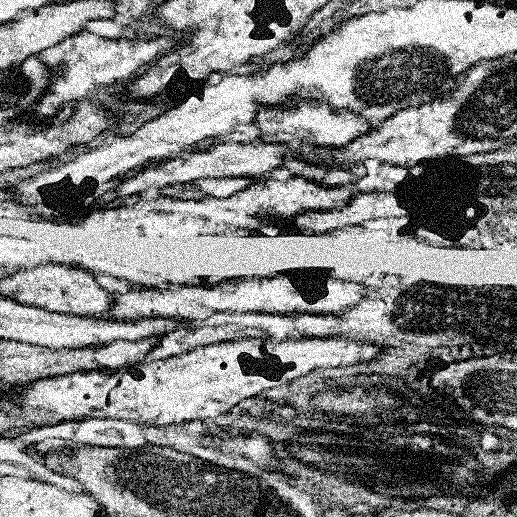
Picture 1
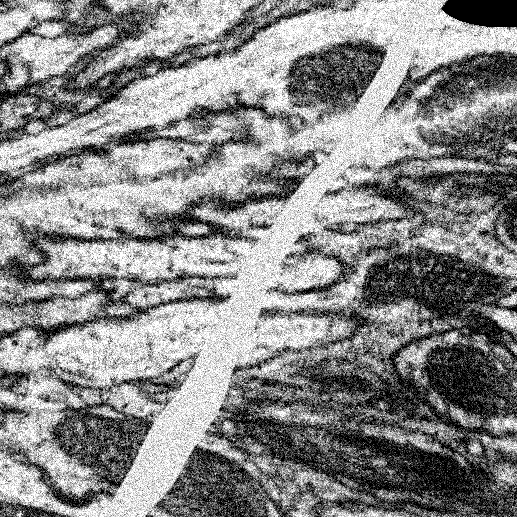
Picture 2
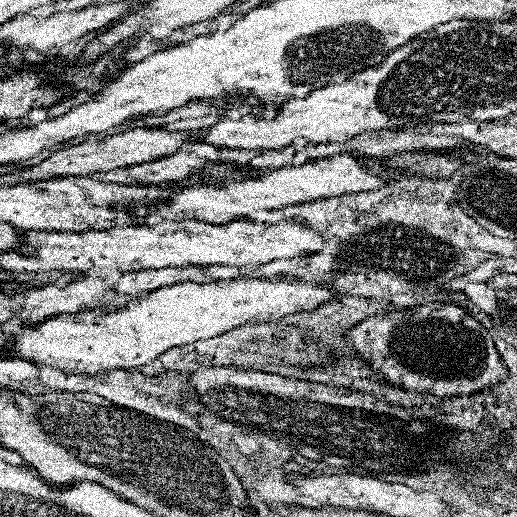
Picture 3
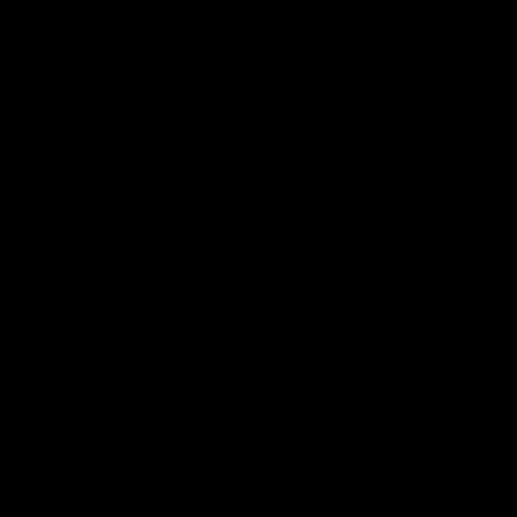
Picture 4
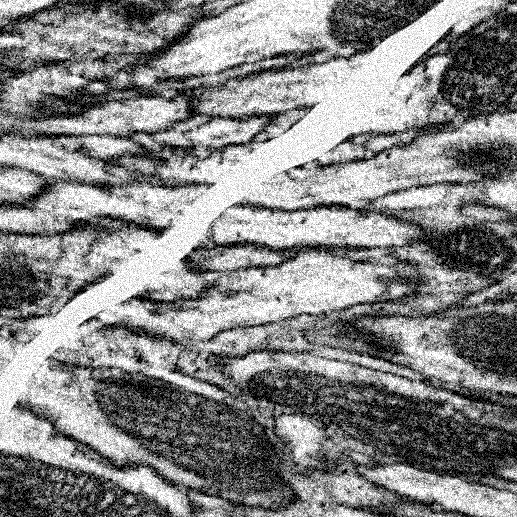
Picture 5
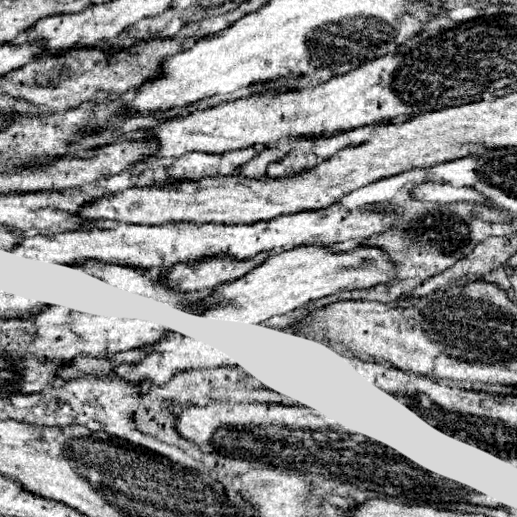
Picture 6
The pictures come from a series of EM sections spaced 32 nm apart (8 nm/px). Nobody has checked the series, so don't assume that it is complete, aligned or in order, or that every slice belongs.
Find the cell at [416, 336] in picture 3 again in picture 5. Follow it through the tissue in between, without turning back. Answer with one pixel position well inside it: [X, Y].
[502, 347]

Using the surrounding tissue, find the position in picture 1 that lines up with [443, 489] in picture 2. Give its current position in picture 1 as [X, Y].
[457, 482]

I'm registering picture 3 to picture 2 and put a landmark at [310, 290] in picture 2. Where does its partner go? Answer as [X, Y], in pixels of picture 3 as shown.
[270, 260]

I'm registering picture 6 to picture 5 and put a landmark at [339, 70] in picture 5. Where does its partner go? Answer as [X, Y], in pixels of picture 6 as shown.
[315, 98]

